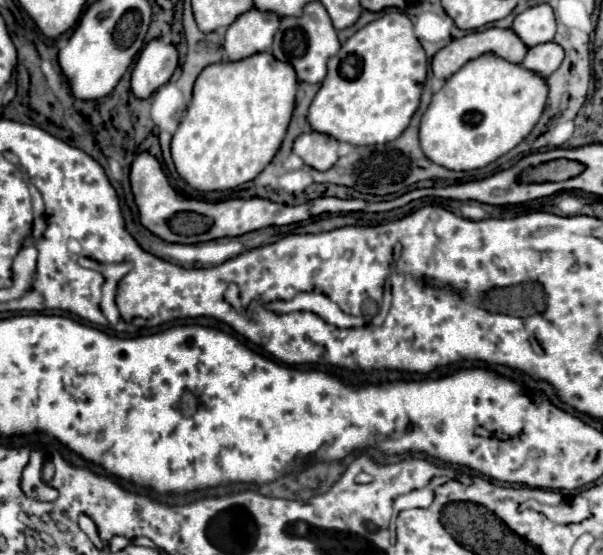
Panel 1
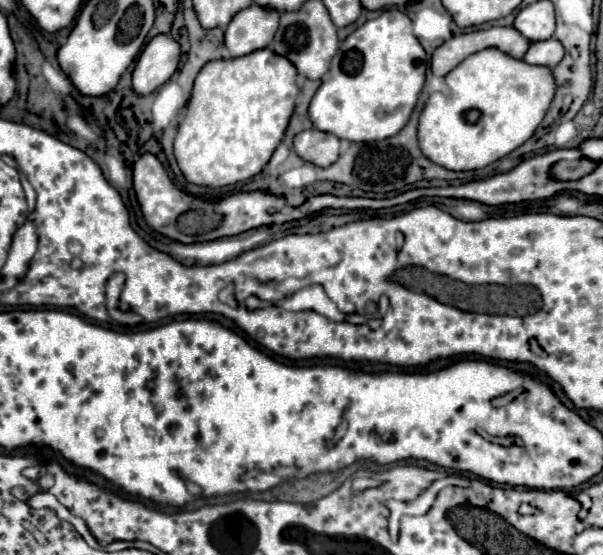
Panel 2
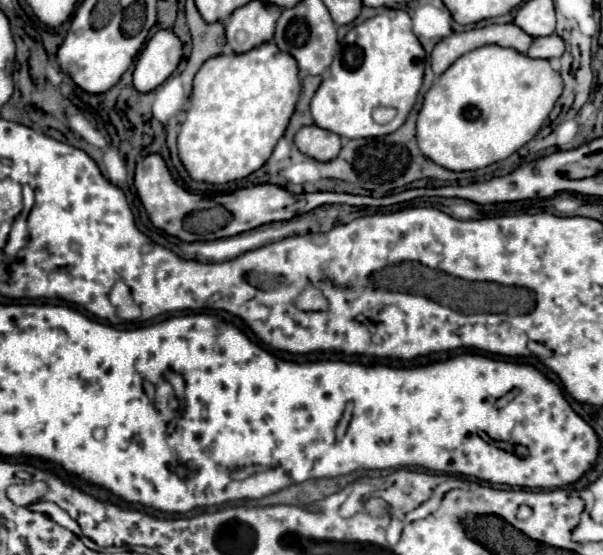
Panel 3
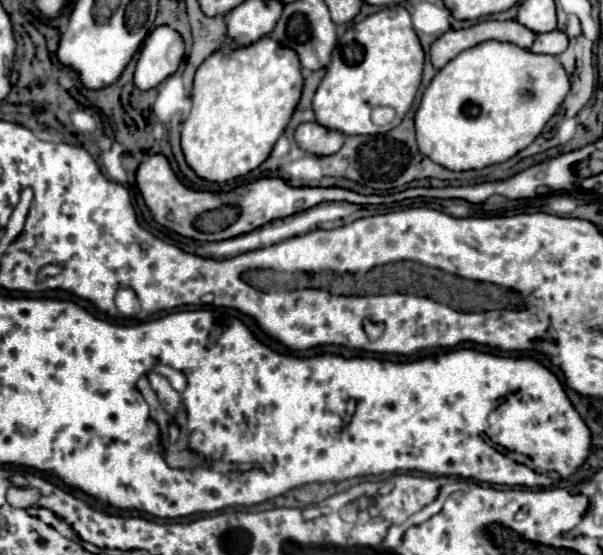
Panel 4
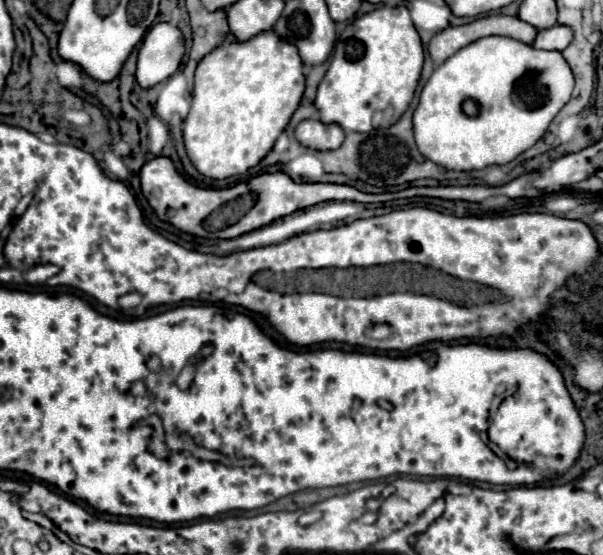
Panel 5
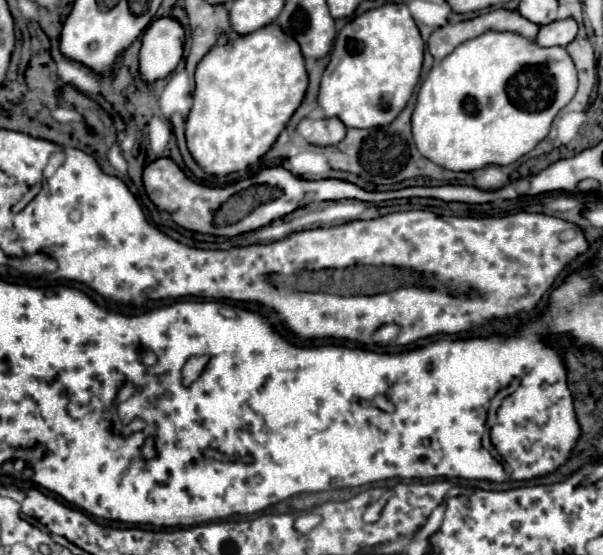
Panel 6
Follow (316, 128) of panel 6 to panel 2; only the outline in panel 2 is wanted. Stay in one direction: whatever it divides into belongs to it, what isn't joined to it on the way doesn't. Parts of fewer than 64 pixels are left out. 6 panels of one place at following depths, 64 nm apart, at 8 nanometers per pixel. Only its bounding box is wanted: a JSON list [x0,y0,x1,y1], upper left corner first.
[294,128,340,166]

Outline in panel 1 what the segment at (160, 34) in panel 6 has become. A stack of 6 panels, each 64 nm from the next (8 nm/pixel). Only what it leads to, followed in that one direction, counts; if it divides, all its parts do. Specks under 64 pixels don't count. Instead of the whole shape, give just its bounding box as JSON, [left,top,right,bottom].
[132,38,178,98]

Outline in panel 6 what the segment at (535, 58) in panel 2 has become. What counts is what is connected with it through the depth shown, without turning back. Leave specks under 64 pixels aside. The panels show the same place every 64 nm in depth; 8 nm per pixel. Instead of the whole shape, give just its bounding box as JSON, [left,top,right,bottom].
[536,18,578,46]

